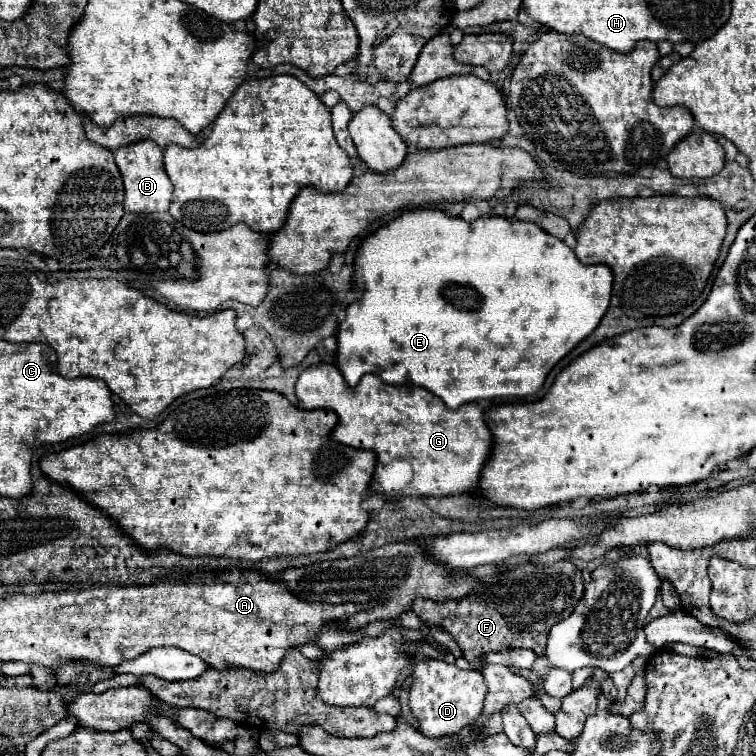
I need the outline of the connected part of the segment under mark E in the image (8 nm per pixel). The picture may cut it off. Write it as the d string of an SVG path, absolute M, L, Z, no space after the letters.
M414 209L404 211L400 217L390 221L388 225L382 225L378 231L362 239L356 259L354 259L354 273L352 283L360 291L360 299L352 301L346 307L346 319L338 327L338 369L342 371L344 363L344 379L350 387L354 387L364 373L376 373L380 375L386 384L399 385L399 376L406 377L412 385L424 387L438 395L446 407L458 409L464 403L480 401L480 399L496 399L496 397L526 397L536 393L542 385L550 369L568 355L580 341L584 341L602 321L602 317L608 311L610 305L610 293L612 293L612 271L606 265L584 265L576 259L574 251L558 237L552 237L550 233L542 231L534 223L508 219L500 215L490 217L478 217L476 221L468 223L462 217L450 217L444 211L438 209Z

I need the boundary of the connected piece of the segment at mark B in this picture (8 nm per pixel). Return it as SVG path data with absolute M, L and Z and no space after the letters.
M144 139L144 141L130 143L126 147L116 149L114 157L124 179L124 191L126 191L124 211L132 211L132 213L168 211L168 203L172 197L172 183L164 171L162 149L156 143L150 143L148 139Z

